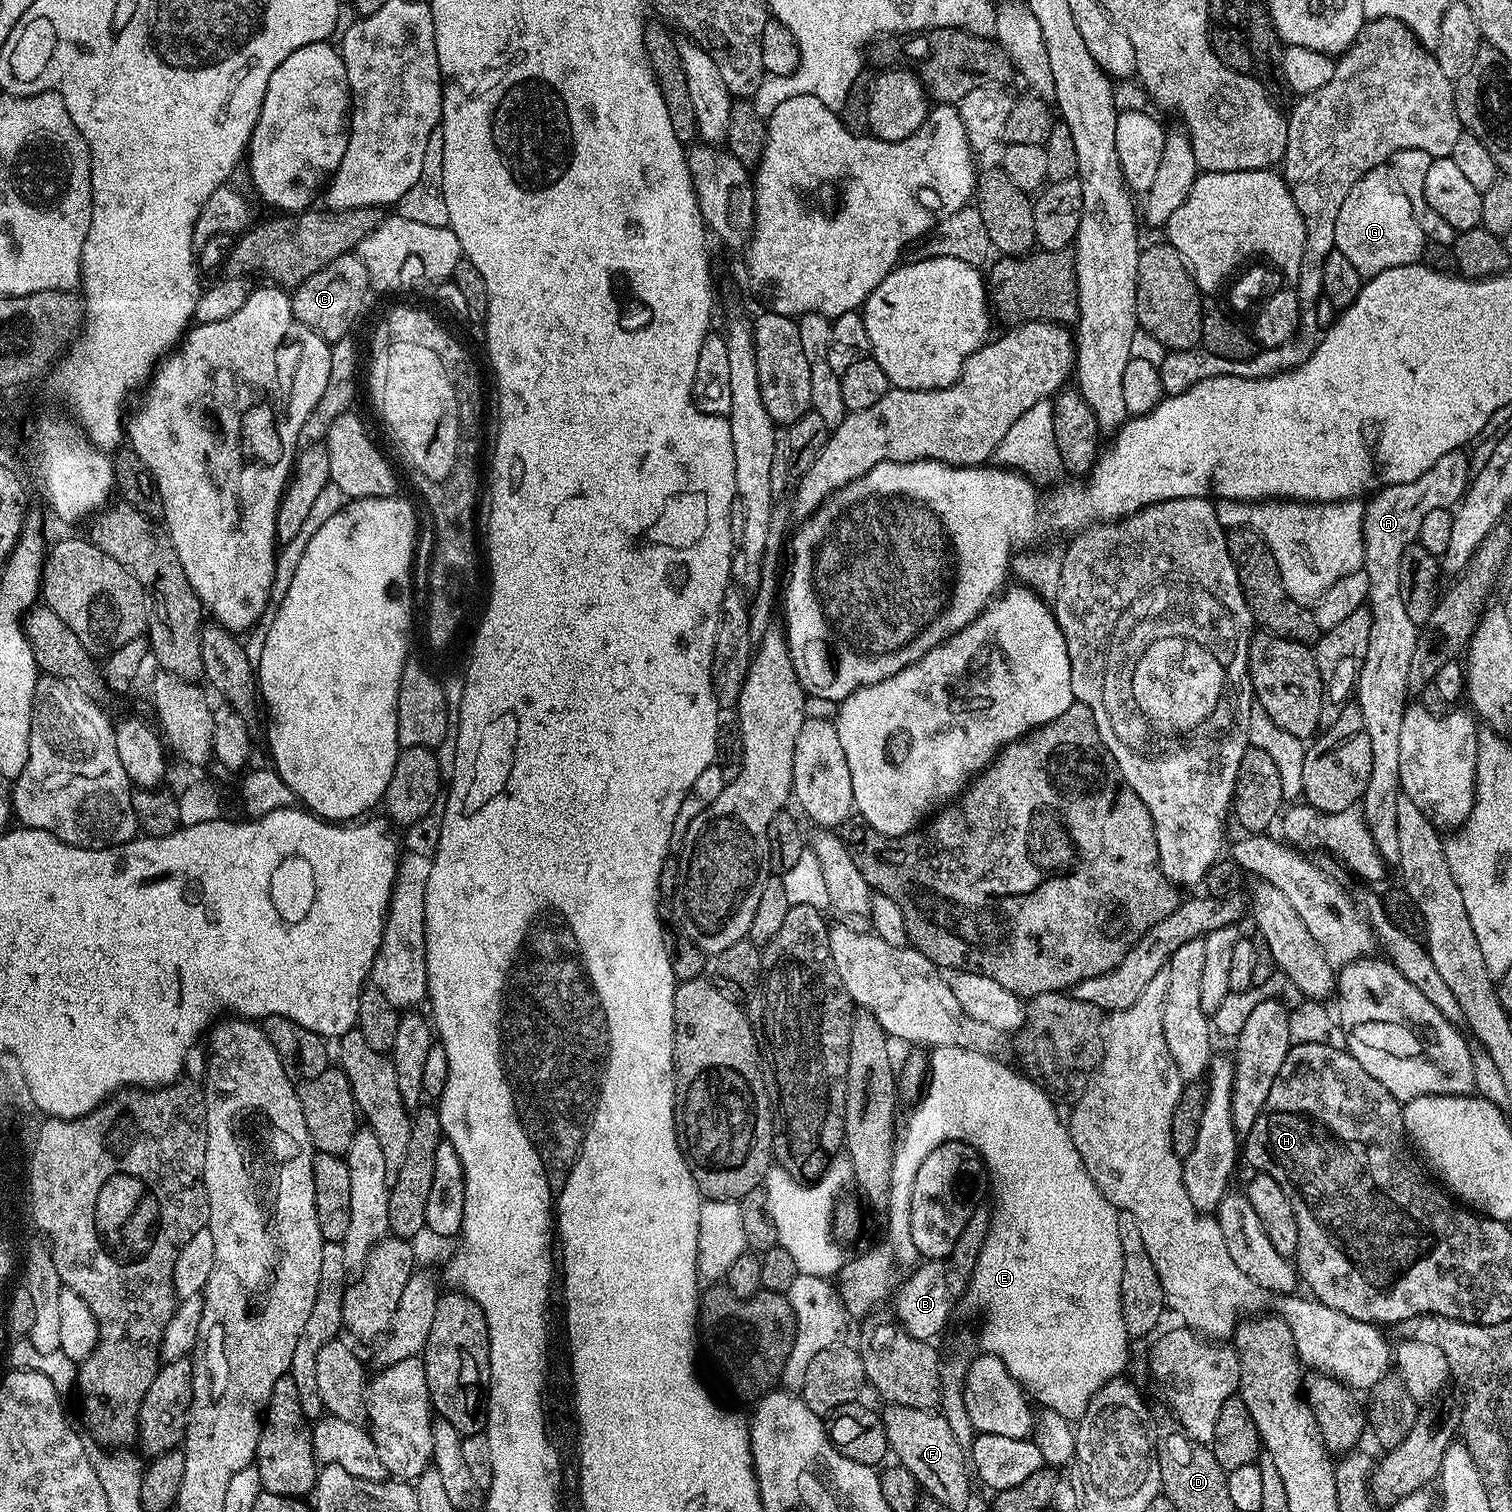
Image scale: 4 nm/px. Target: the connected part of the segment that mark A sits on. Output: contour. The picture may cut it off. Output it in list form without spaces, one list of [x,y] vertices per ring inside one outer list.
[[[1460,450],[1450,454],[1442,454],[1442,458],[1438,458],[1438,462],[1434,462],[1434,466],[1430,466],[1430,470],[1426,470],[1426,474],[1422,474],[1414,482],[1389,484],[1381,488],[1364,504],[1364,567],[1362,570],[1370,578],[1370,590],[1368,591],[1366,606],[1372,612],[1372,621],[1370,622],[1370,642],[1366,646],[1366,658],[1360,667],[1360,677],[1356,679],[1354,703],[1362,710],[1366,734],[1370,734],[1372,765],[1370,766],[1370,778],[1366,782],[1362,797],[1362,811],[1366,826],[1374,838],[1376,852],[1392,866],[1399,865],[1400,862],[1396,822],[1396,799],[1402,794],[1400,771],[1398,770],[1398,737],[1402,730],[1404,709],[1410,700],[1408,675],[1410,674],[1410,658],[1414,655],[1418,631],[1418,625],[1410,622],[1410,618],[1406,618],[1402,594],[1398,590],[1400,559],[1406,550],[1406,546],[1417,543],[1418,526],[1429,510],[1435,508],[1451,509],[1463,497],[1470,483],[1468,460],[1463,456],[1464,454]]]

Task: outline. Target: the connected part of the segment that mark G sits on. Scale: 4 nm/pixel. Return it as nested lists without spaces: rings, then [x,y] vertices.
[[[1384,166],[1371,168],[1362,179],[1358,182],[1354,182],[1350,194],[1346,194],[1346,202],[1342,202],[1342,210],[1338,210],[1338,222],[1334,222],[1334,242],[1336,243],[1335,251],[1346,254],[1346,258],[1350,258],[1350,263],[1354,266],[1354,270],[1358,270],[1361,277],[1364,278],[1377,276],[1382,270],[1390,270],[1394,266],[1417,263],[1417,261],[1419,261],[1424,255],[1424,246],[1426,243],[1422,226],[1418,226],[1418,222],[1414,218],[1414,210],[1410,206],[1410,198],[1406,198],[1406,194],[1402,194],[1398,182],[1394,182],[1392,173]]]

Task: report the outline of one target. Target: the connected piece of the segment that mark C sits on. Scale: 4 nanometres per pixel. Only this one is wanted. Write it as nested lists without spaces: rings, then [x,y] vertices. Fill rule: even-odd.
[[[342,259],[332,264],[329,271],[320,272],[318,276],[310,274],[306,282],[302,282],[291,293],[292,313],[310,330],[314,330],[324,340],[335,342],[343,340],[349,335],[348,331],[353,330],[356,324],[353,319],[353,312],[356,312],[357,304],[360,304],[360,295],[364,291],[365,269],[360,267],[356,260]]]

